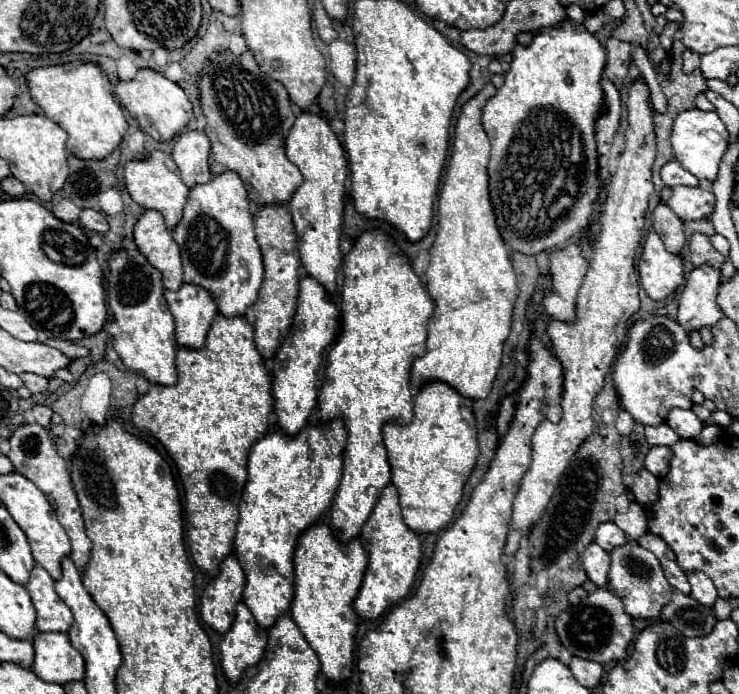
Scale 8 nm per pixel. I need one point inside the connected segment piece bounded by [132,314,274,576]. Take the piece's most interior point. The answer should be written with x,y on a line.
220,407

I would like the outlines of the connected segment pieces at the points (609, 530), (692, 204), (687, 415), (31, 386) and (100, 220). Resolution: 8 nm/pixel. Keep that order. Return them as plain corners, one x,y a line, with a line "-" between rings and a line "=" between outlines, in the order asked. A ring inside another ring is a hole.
604,522
596,530
596,544
600,544
606,552
612,552
616,546
626,544
626,534
614,522
=
674,186
672,196
666,202
680,220
708,218
714,212
716,198
712,192
690,186
=
674,408
674,410
668,414
666,424
668,424
680,438
684,438
684,440
696,438
696,436
700,434
702,426
704,426
692,410
682,410
682,408
=
22,374
20,376
26,384
26,388
32,392
32,394
38,394
38,392
46,392
48,390
48,380
42,378
42,376
36,376
36,374
=
82,210
82,216
80,216
80,224
86,228
86,230
94,230
94,232
108,232
108,222
106,222
106,216
102,212
96,212
96,210

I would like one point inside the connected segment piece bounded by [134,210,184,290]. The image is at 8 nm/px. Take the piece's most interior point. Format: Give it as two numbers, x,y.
155,243

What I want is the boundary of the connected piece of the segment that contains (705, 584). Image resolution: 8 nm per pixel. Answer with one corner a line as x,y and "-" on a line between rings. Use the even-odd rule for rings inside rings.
702,572
688,574
688,580
690,580
690,584
692,584
692,596
694,596
700,604
712,608
714,602
716,602
716,598
718,598
716,586
712,584
712,580
710,580
706,574
702,574

